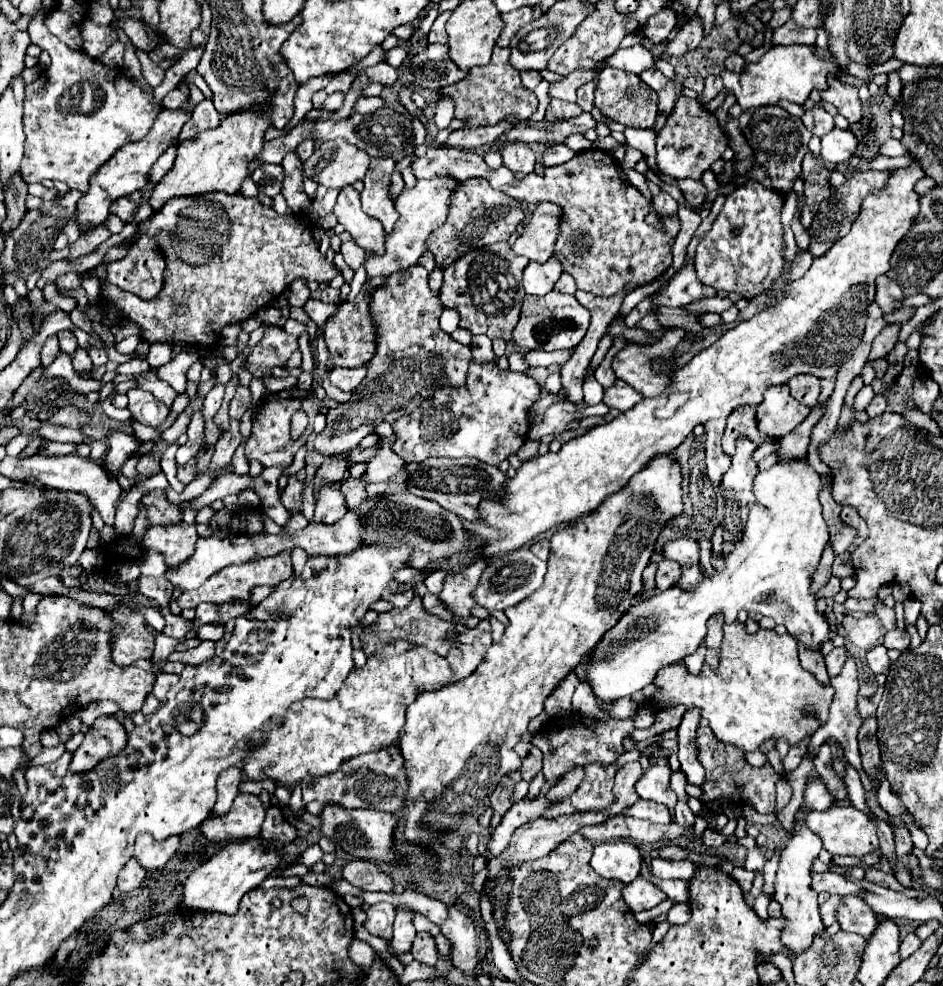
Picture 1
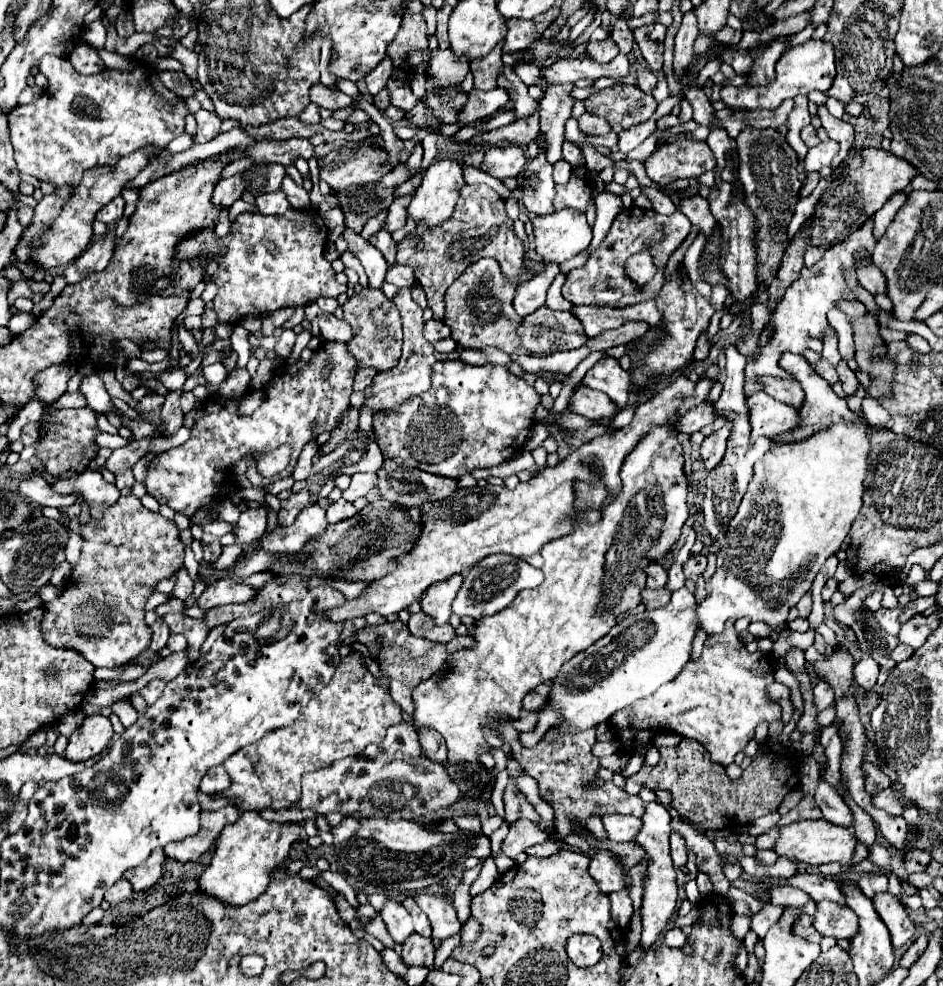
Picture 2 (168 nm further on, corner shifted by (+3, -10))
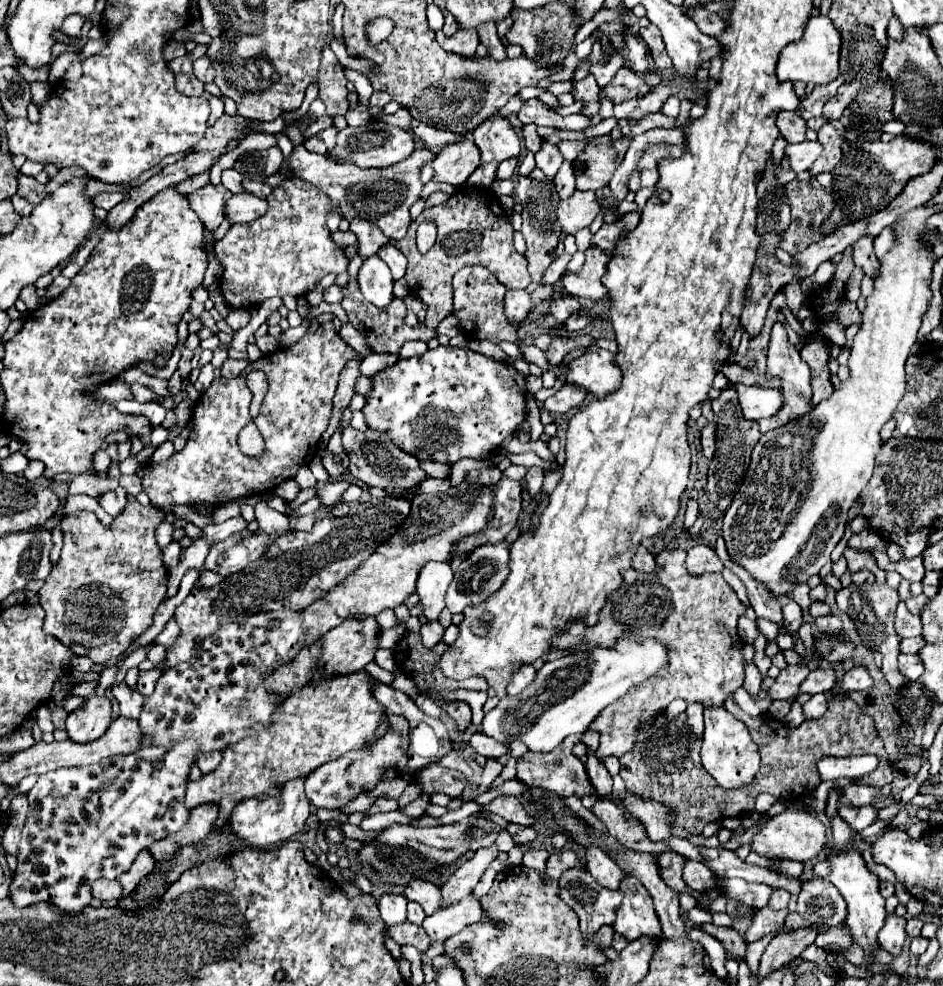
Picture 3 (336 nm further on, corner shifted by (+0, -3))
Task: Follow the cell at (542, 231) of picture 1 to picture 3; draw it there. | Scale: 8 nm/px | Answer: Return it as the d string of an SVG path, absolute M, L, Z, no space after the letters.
M579 191L559 203L557 217L565 233L575 233L589 227L599 213L599 197L595 191Z

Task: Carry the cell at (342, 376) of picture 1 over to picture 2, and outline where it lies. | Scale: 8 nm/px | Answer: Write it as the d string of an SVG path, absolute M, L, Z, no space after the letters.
M370 368L358 370L358 374L354 376L354 390L366 390L370 386L374 374L376 374L376 370L370 370Z

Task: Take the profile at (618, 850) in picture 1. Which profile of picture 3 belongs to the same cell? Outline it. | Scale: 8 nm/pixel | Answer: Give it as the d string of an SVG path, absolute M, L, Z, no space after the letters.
M587 847L585 867L597 883L609 889L619 889L619 883L625 879L625 873L599 847Z

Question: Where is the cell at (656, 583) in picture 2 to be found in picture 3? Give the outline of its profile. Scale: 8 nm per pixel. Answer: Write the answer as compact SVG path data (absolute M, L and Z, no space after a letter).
M639 545L639 547L637 547L637 551L635 551L635 557L633 557L631 565L633 565L633 569L637 569L637 571L643 571L643 573L653 573L653 571L655 571L653 553L649 553L643 545Z

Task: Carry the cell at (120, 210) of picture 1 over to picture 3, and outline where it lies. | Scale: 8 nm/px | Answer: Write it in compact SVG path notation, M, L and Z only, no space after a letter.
M99 193L93 197L93 205L95 207L103 207L103 209L113 209L117 203L121 203L125 199L125 193Z

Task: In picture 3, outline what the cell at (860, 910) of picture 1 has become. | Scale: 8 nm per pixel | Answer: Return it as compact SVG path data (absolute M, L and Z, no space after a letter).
M815 877L801 883L801 893L797 901L797 913L809 923L843 925L845 921L845 899L833 883Z

